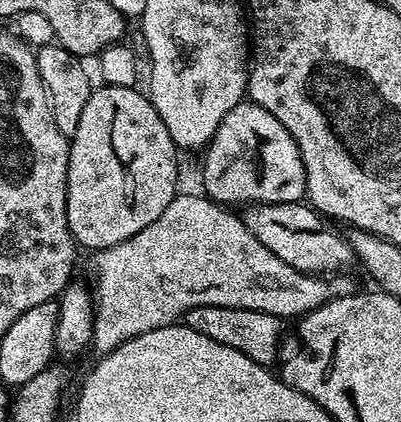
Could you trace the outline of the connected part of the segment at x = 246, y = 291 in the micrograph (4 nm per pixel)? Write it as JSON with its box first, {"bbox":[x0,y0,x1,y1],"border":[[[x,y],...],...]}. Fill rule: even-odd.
{"bbox":[91,193,354,357],"border":[[[180,193],[170,201],[170,205],[166,205],[166,209],[162,209],[162,217],[158,217],[158,221],[146,225],[146,229],[142,229],[142,233],[134,233],[134,237],[130,237],[113,247],[105,247],[97,250],[93,254],[96,256],[92,259],[92,279],[96,282],[96,287],[94,286],[94,306],[92,308],[91,350],[93,352],[97,351],[97,356],[103,357],[110,354],[115,347],[122,345],[127,339],[133,339],[142,333],[150,333],[154,329],[173,326],[183,316],[184,312],[194,309],[198,305],[254,309],[255,311],[279,315],[281,317],[287,317],[287,315],[303,317],[308,312],[321,307],[322,304],[329,303],[337,295],[353,294],[354,287],[352,287],[351,281],[347,279],[349,277],[347,274],[336,273],[331,278],[319,275],[307,275],[290,265],[286,265],[282,261],[278,261],[278,257],[274,257],[274,253],[270,253],[270,249],[266,249],[266,245],[262,245],[262,241],[258,241],[258,237],[254,237],[254,233],[250,233],[250,229],[246,229],[243,218],[239,214],[231,215],[228,211],[231,210],[225,209],[219,203],[213,203],[211,199],[205,197],[203,194],[184,195],[184,193]]]}

